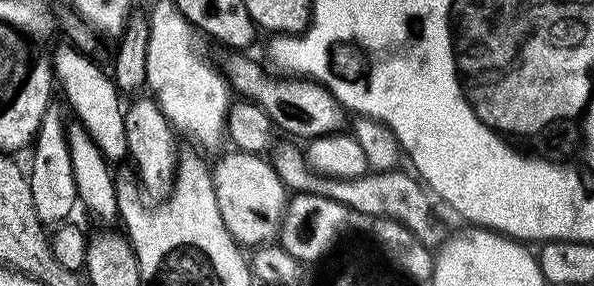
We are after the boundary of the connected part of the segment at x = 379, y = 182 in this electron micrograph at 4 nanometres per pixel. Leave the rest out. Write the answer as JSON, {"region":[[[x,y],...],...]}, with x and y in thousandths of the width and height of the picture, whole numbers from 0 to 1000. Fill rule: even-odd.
{"region":[[[466,507],[461,524],[461,577],[478,647],[492,671],[517,671],[574,706],[588,738],[621,748],[621,766],[662,762],[675,776],[717,864],[739,867],[751,843],[747,790],[727,724],[729,696],[722,668],[692,605],[678,608],[678,591],[635,594],[608,615],[608,622],[547,622],[532,605],[519,566],[519,542],[498,510]]]}

